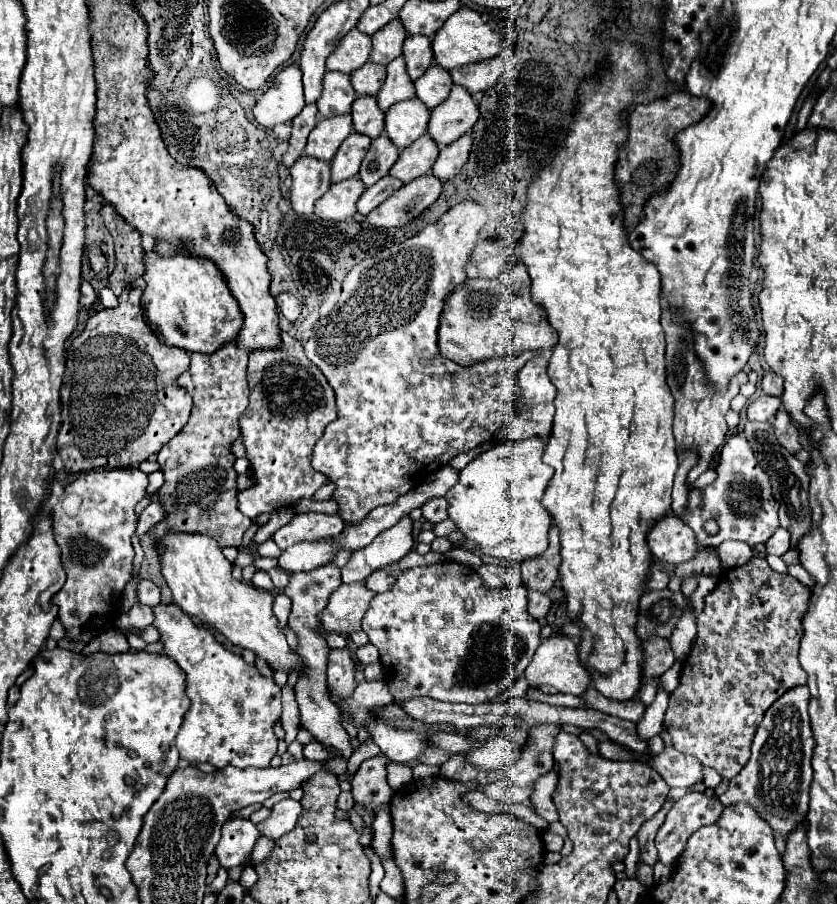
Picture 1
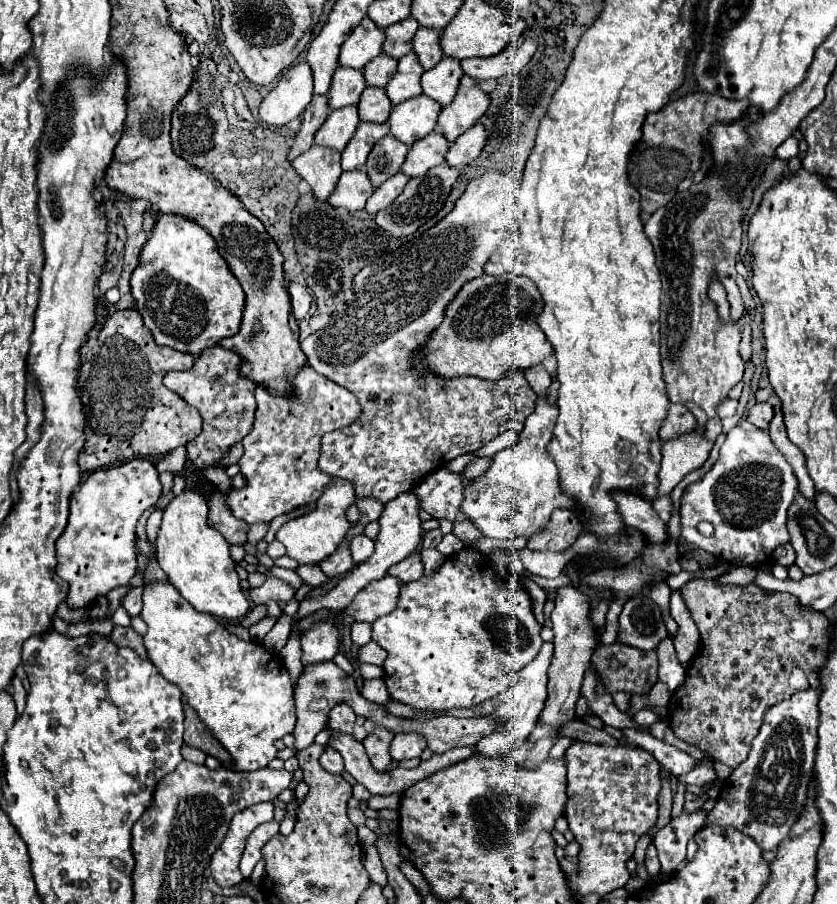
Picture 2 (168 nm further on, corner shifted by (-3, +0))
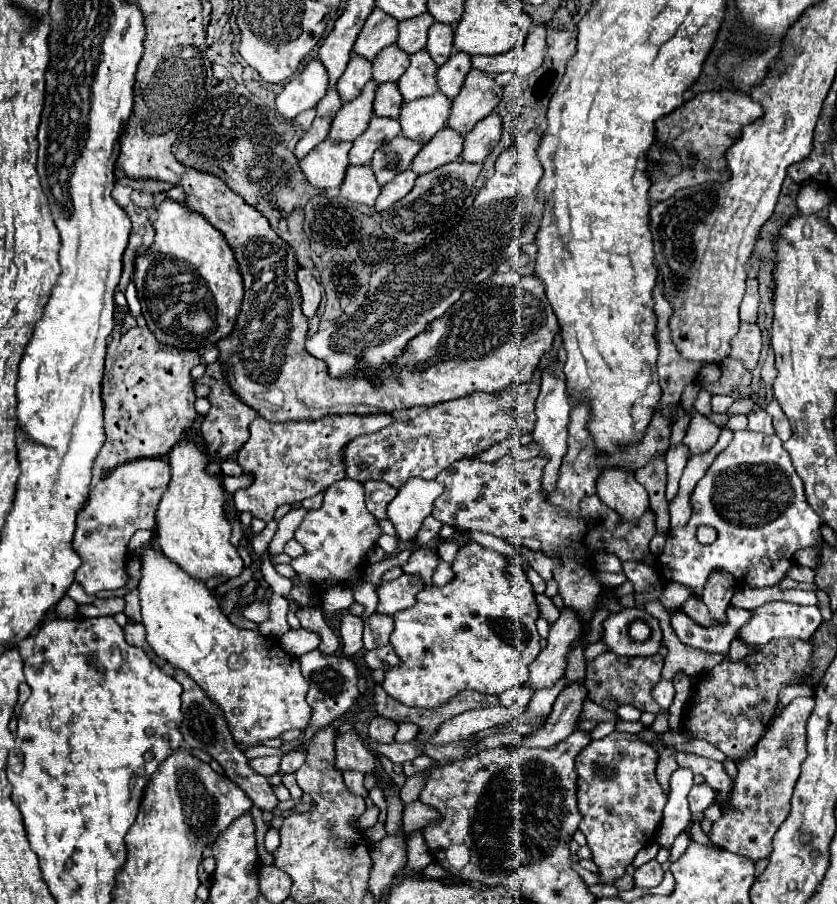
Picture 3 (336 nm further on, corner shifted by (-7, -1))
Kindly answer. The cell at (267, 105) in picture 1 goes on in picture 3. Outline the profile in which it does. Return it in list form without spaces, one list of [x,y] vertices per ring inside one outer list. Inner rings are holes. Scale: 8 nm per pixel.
[[[311,60],[305,70],[285,84],[275,104],[283,118],[295,118],[299,112],[317,106],[329,88],[329,74],[319,60]]]

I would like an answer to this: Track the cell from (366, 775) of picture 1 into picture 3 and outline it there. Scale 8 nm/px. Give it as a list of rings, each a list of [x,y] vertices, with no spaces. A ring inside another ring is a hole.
[[[375,716],[369,724],[369,738],[377,742],[393,742],[397,732],[397,722],[385,716]]]

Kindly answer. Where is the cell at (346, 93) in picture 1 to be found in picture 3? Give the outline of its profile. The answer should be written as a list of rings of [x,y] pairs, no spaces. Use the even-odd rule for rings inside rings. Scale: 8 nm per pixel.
[[[351,54],[351,60],[347,64],[347,70],[337,82],[337,90],[345,102],[357,98],[363,90],[363,86],[371,80],[371,62],[365,56]]]

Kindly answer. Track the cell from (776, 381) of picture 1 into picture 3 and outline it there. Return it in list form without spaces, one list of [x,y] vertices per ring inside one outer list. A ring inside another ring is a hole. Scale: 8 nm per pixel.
[[[745,399],[745,400],[736,400],[731,405],[731,407],[727,410],[726,414],[734,415],[734,414],[745,414],[748,415],[750,412],[755,409],[755,401],[753,399]]]

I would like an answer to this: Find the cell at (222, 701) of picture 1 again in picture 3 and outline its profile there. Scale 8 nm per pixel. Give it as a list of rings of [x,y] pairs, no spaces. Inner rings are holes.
[[[151,544],[141,550],[139,598],[147,642],[153,652],[173,668],[185,670],[221,706],[237,744],[255,746],[261,740],[309,724],[311,706],[305,702],[309,682],[301,674],[299,658],[257,630],[233,626],[221,614],[219,600],[205,588],[205,582],[191,578]]]

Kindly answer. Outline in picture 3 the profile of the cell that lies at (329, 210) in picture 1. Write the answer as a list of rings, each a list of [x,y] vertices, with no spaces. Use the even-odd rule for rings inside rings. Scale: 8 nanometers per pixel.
[[[349,166],[345,180],[341,184],[341,196],[351,200],[351,202],[359,202],[359,204],[367,204],[373,206],[377,196],[379,196],[379,184],[375,180],[375,174],[371,170],[371,166]]]

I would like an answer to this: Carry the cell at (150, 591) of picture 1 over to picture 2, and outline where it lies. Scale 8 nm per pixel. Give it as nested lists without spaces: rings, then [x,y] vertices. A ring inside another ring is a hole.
[[[139,585],[139,587],[133,587],[125,597],[123,597],[123,607],[127,609],[127,613],[133,617],[133,615],[139,615],[141,613],[141,597],[143,597],[143,591],[145,591],[145,585]]]

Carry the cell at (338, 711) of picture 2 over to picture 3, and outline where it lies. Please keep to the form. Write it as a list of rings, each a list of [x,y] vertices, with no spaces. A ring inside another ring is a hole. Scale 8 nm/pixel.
[[[353,730],[339,734],[337,742],[335,742],[335,768],[339,772],[347,772],[347,770],[355,770],[355,772],[375,772],[377,766],[377,758],[363,746],[361,738],[357,738],[357,734]]]

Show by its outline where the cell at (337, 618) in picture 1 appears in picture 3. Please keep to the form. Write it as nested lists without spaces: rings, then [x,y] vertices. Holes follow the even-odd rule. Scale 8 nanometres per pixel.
[[[403,574],[393,582],[385,582],[379,586],[379,606],[377,612],[381,614],[395,614],[399,610],[411,608],[415,604],[415,596],[423,590],[425,582],[419,576]]]

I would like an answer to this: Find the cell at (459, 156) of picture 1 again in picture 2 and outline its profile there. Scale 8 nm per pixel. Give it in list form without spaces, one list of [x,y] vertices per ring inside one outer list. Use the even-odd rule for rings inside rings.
[[[481,123],[473,125],[467,133],[463,133],[461,137],[457,137],[457,141],[451,143],[445,161],[449,167],[465,167],[471,161],[475,161],[481,153],[481,149],[485,147],[487,141],[487,133],[483,129]]]

